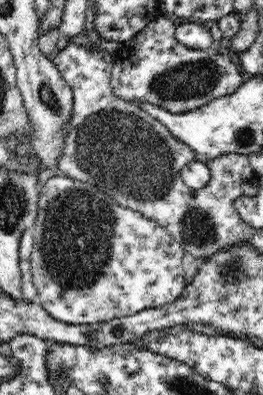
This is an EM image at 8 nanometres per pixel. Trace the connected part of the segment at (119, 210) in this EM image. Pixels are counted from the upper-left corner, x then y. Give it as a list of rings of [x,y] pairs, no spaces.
[[[54,176],[43,184],[38,200],[36,222],[34,222],[34,227],[30,231],[33,234],[31,274],[34,287],[37,291],[36,301],[54,320],[60,320],[66,324],[84,325],[132,316],[146,308],[156,308],[157,306],[164,306],[164,304],[176,301],[183,294],[184,288],[187,286],[184,281],[184,268],[182,267],[182,259],[185,252],[182,245],[173,236],[170,236],[168,231],[160,226],[157,220],[144,217],[140,211],[134,211],[124,207],[124,205],[120,205],[102,188],[88,182],[82,182],[80,179]]]

